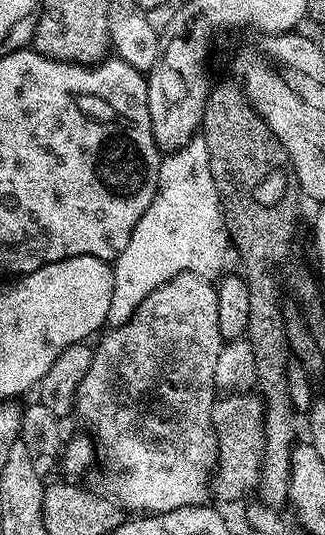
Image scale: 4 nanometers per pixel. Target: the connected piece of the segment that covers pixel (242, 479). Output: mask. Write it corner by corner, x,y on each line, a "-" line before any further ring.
257,393
222,394
214,402
211,421
219,456
219,466
211,479
211,491
216,498
218,495
221,499
237,499
261,482
265,456
265,400

